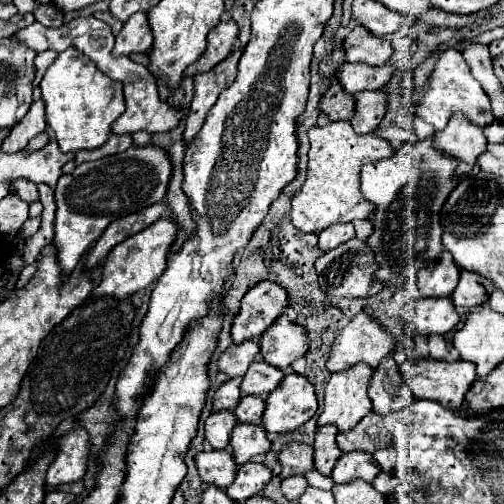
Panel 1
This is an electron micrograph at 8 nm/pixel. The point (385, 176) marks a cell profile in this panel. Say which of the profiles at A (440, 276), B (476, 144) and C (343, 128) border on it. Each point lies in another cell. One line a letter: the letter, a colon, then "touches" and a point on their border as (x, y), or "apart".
A: touches (428, 261)
B: touches (447, 157)
C: touches (360, 181)

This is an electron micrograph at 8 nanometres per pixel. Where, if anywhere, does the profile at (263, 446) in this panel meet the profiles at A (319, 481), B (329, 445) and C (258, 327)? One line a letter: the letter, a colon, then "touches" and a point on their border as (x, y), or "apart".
A: apart
B: apart
C: apart

